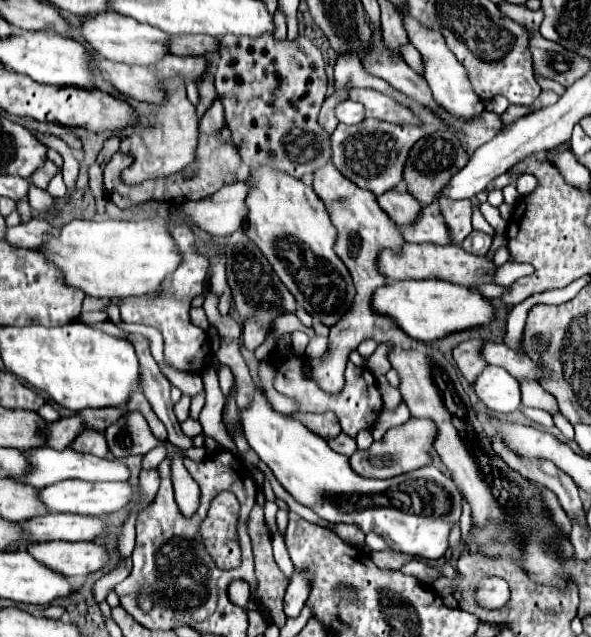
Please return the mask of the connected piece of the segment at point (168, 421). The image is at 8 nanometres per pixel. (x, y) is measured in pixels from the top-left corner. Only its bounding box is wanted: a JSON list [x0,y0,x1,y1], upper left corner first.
[125,333,193,449]

